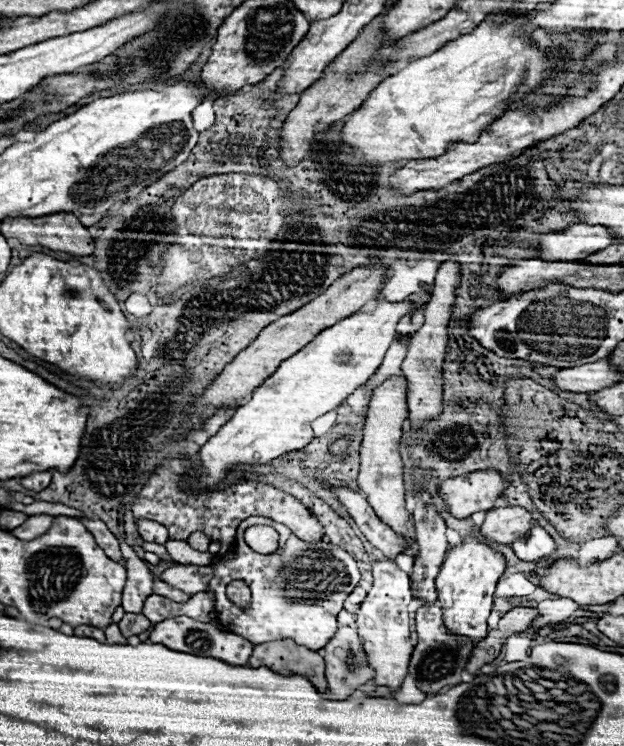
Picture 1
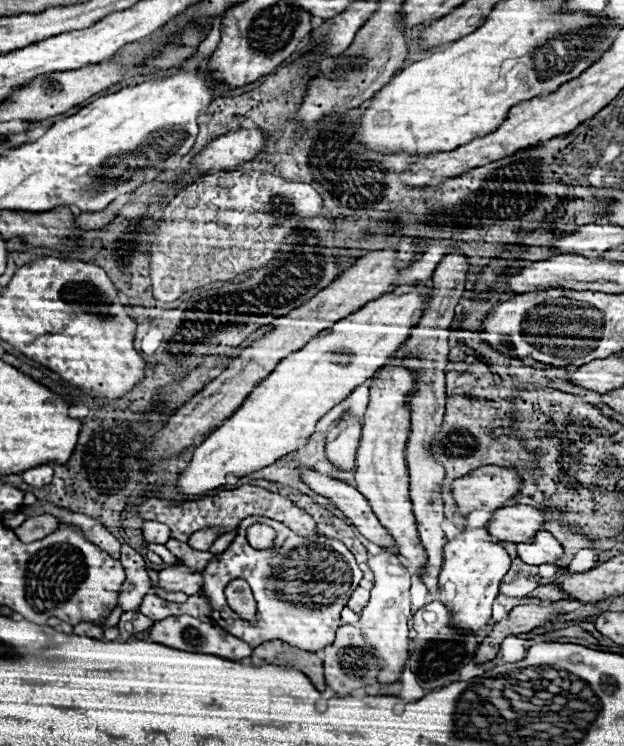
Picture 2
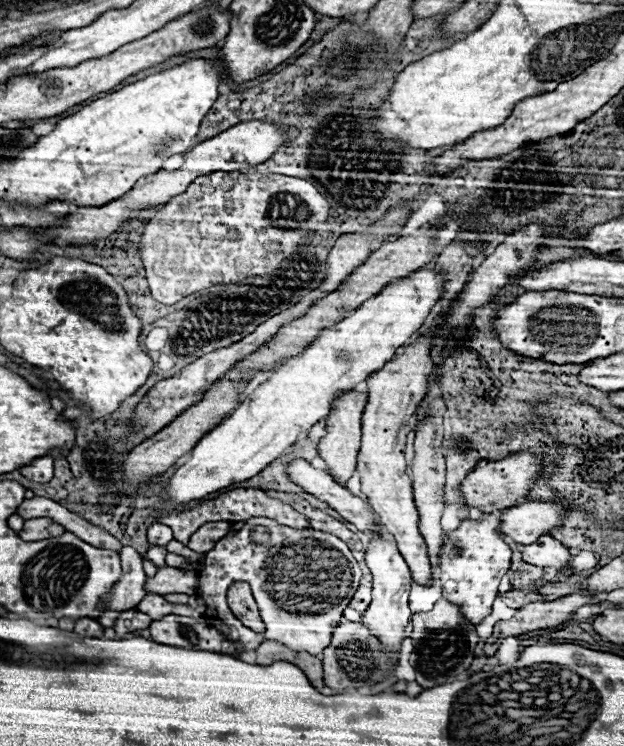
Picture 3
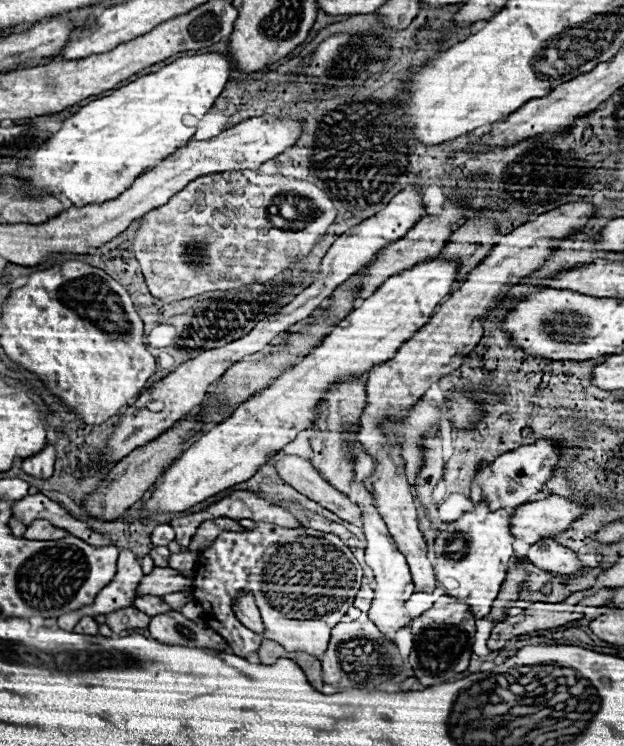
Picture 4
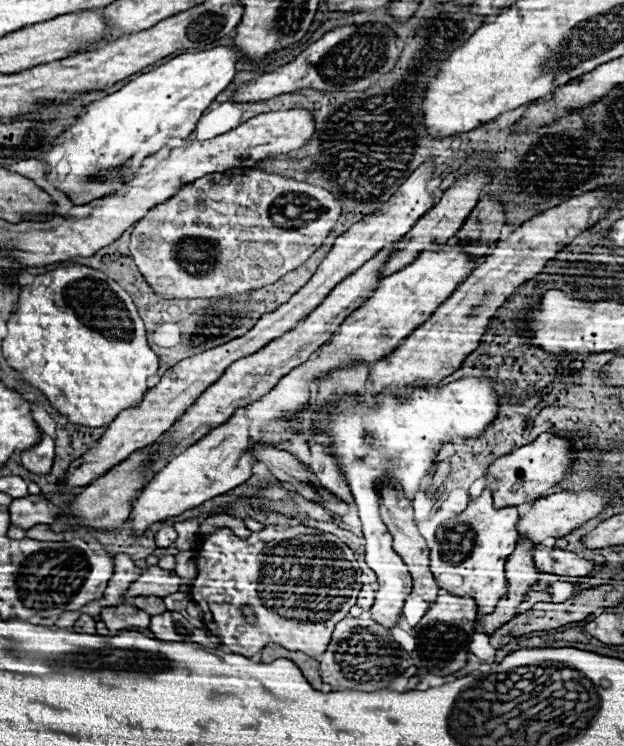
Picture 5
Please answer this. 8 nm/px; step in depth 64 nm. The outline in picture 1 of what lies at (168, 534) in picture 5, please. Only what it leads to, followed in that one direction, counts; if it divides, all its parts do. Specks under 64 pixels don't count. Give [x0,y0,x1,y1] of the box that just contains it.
[138,518,168,544]

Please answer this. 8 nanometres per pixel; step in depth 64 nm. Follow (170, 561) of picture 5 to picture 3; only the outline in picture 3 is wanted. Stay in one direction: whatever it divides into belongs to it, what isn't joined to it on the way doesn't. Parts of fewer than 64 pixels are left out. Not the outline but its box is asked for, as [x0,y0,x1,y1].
[146,546,167,567]

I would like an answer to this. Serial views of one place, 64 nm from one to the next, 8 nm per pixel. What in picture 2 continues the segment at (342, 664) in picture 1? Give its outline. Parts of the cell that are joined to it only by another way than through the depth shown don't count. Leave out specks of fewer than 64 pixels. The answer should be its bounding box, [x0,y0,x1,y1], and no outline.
[324,624,382,696]

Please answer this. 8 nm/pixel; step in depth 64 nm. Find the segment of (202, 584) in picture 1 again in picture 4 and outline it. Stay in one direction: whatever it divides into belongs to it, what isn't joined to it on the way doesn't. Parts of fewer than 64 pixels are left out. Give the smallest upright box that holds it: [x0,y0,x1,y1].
[136,566,192,596]

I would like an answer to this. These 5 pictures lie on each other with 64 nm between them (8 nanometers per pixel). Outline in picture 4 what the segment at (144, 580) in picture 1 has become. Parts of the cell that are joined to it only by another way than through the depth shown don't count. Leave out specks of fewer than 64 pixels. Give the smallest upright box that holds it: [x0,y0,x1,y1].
[58,550,144,632]

